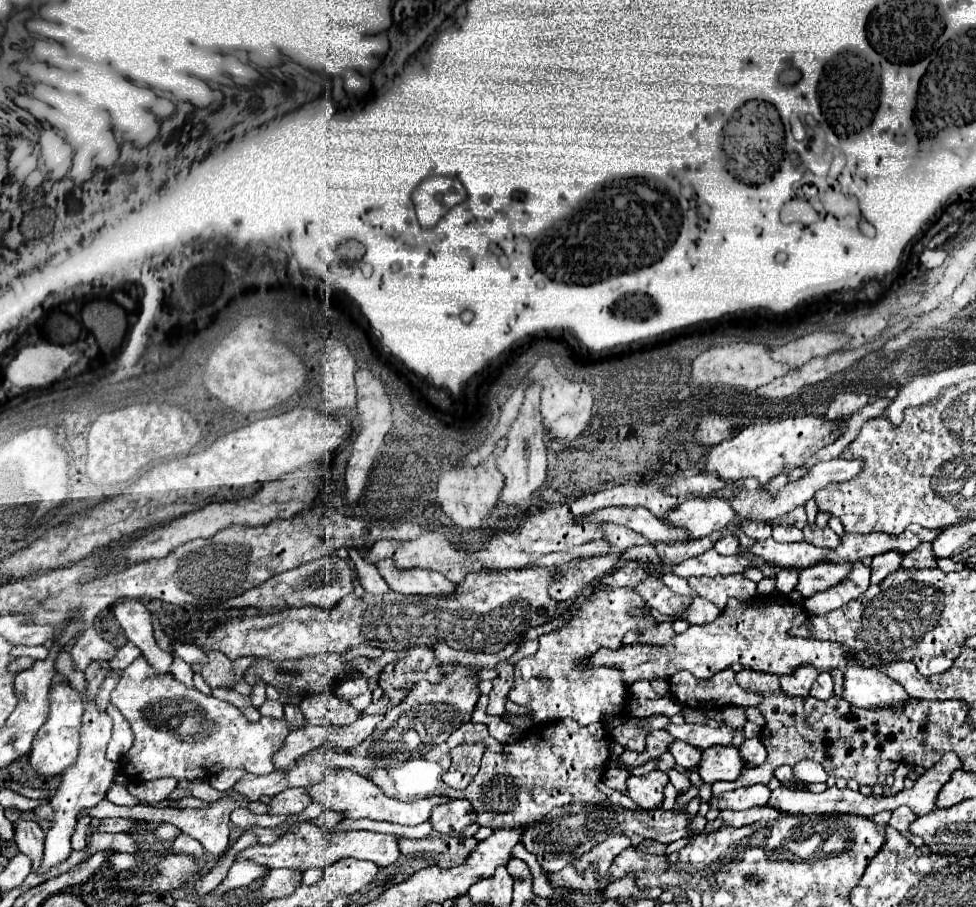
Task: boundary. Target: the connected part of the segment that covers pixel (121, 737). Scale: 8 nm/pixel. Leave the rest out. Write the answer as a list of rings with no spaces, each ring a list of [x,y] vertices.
[[[109,705],[107,715],[113,719],[113,735],[107,745],[107,759],[119,763],[133,745],[133,731],[129,727],[129,721],[119,713],[117,707]]]

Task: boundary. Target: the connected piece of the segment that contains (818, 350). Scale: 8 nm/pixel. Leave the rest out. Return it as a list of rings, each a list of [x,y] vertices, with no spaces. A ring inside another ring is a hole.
[[[809,333],[805,337],[799,337],[795,341],[789,341],[787,345],[771,349],[771,357],[775,361],[787,363],[791,369],[803,367],[813,357],[825,357],[833,351],[843,349],[847,343],[847,337],[843,333]]]

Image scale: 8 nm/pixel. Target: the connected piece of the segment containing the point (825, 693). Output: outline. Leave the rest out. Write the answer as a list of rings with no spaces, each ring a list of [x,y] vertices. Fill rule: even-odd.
[[[821,671],[821,673],[819,673],[819,679],[817,679],[817,681],[813,683],[813,687],[811,687],[811,695],[817,697],[817,699],[823,699],[823,701],[827,701],[829,697],[835,695],[831,673],[827,673],[827,671]]]

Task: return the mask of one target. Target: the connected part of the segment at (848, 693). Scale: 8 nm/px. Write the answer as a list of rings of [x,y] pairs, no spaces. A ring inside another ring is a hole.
[[[847,667],[843,699],[859,709],[893,709],[897,713],[903,713],[909,695],[895,679],[875,669]]]

